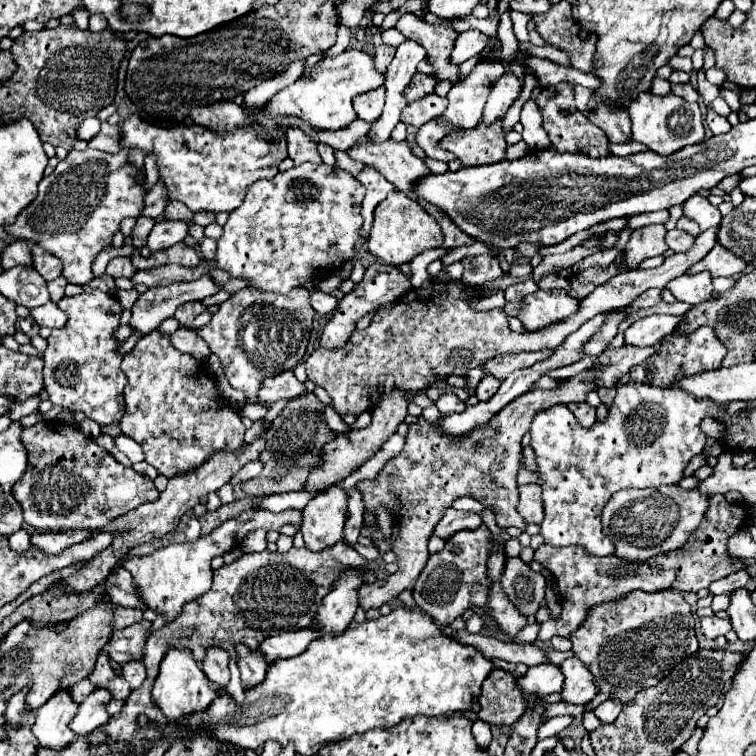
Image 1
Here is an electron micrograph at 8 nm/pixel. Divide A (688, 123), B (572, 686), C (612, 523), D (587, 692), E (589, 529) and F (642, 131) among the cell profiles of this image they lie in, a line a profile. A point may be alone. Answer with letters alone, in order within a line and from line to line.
A F
B D
C
E

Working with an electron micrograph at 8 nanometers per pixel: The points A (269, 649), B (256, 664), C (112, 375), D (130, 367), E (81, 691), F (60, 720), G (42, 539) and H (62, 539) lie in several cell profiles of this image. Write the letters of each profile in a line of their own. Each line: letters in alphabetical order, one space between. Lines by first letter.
A
B
C
D
E
F
G H

